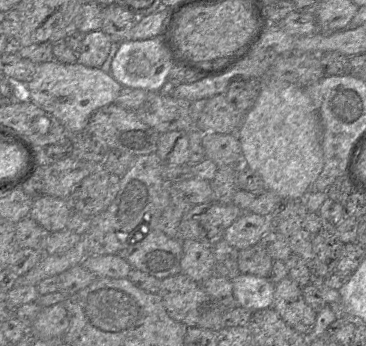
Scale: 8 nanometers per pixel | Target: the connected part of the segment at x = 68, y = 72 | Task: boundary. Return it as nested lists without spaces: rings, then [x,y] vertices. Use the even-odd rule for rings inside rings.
[[[54,59],[39,63],[35,76],[26,85],[18,86],[22,90],[22,97],[53,115],[70,134],[85,131],[92,113],[116,103],[123,88],[111,73],[100,67],[89,67],[79,62],[66,64]]]

